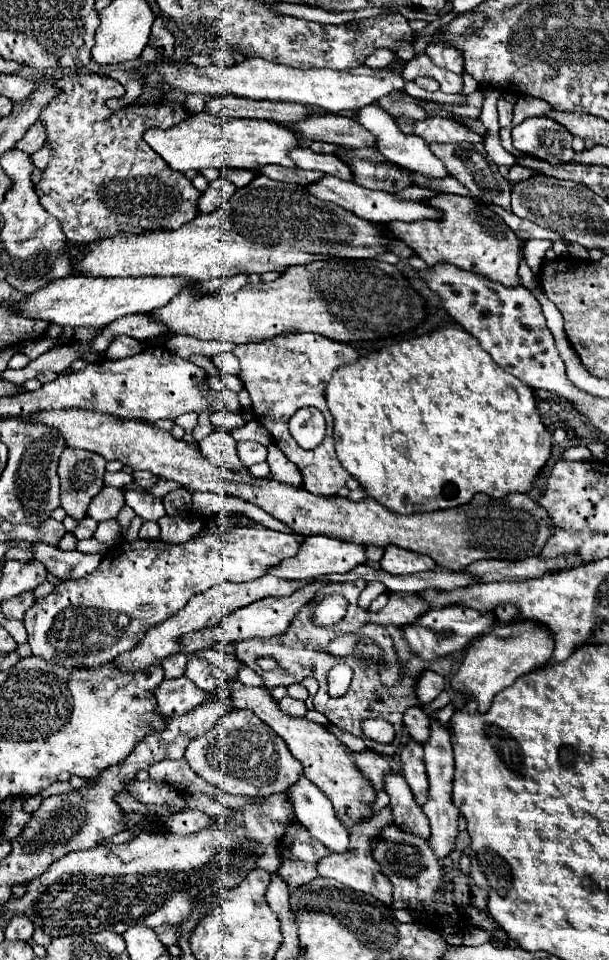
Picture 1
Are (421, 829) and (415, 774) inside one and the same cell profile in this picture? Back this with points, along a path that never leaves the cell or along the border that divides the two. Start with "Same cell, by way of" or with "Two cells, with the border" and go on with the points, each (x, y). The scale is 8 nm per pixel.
Two cells, with the border (399, 770), (403, 773), (403, 777), (406, 779), (406, 782), (410, 787), (411, 793), (414, 795), (414, 800), (418, 803), (418, 806), (422, 807)

